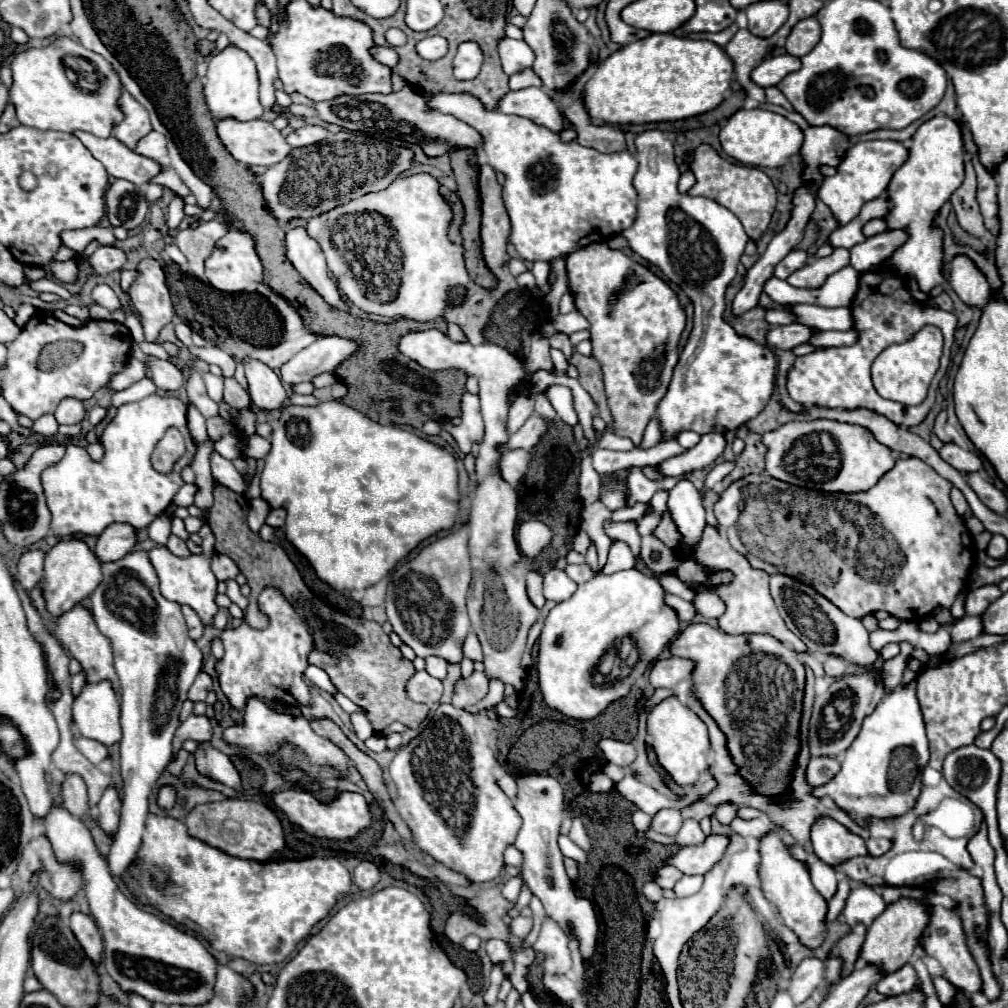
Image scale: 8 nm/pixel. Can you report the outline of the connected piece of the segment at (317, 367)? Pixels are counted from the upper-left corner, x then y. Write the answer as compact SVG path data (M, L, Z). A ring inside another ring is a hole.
M338 336L318 338L308 348L300 350L292 360L280 366L280 378L284 384L308 382L322 372L336 370L344 360L360 350L354 340L344 340Z

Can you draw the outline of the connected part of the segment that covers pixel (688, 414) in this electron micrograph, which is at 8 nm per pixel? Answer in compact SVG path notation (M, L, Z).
M646 130L636 136L636 158L640 164L634 176L634 190L638 192L638 216L634 224L622 232L622 236L628 240L630 248L638 256L656 264L672 282L676 282L694 304L694 328L690 340L674 370L670 388L658 404L656 416L662 430L660 440L674 440L684 430L692 430L698 434L724 434L728 430L736 430L766 408L774 392L776 372L774 352L768 346L762 346L750 338L740 338L722 318L722 312L726 308L724 292L736 276L736 266L740 262L740 256L744 254L748 236L740 220L728 208L720 206L710 198L690 196L688 192L678 190L678 178L682 172L676 164L672 142L660 130Z

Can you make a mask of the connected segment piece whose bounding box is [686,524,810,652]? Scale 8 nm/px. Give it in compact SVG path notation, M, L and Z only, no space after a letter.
M706 524L700 542L696 542L696 546L690 546L686 550L686 556L698 562L708 574L720 572L720 570L728 570L732 574L730 582L718 584L714 588L714 592L726 604L724 614L718 618L718 626L722 632L726 634L770 634L778 638L780 642L792 646L796 652L810 652L808 646L804 646L804 642L800 642L800 638L796 638L796 634L792 634L792 630L788 630L788 626L780 618L780 612L776 610L776 604L772 602L772 596L770 596L768 574L764 570L752 568L750 562L740 552L736 552L730 546L728 538L724 538L714 526Z

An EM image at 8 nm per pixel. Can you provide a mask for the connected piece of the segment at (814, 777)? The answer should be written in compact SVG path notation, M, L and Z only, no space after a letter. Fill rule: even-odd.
M816 756L810 760L808 766L808 782L812 786L822 786L828 784L840 770L840 760L838 758L828 758L828 756Z

